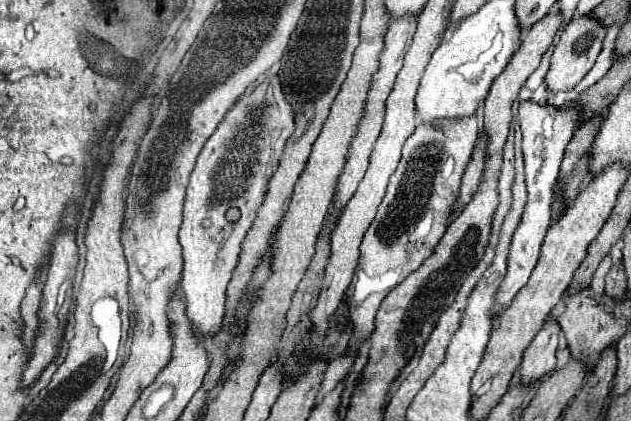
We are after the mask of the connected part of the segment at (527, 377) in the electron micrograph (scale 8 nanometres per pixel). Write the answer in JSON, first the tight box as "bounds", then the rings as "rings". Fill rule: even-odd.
{"bounds":[519,316,559,386],"rings":[[[549,316],[547,322],[543,324],[543,330],[535,336],[535,340],[523,354],[523,364],[519,368],[521,386],[531,386],[555,370],[557,336],[559,336],[559,324]]]}

